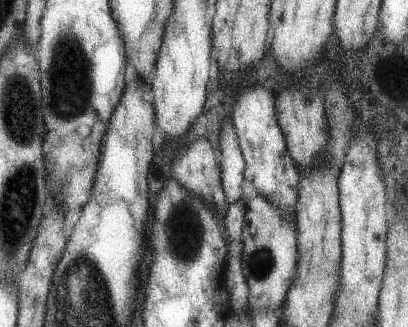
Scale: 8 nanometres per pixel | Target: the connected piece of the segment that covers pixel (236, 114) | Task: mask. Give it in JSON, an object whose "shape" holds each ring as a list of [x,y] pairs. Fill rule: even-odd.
{"shape":[[[253,87],[247,91],[241,91],[237,101],[233,103],[231,111],[232,126],[234,127],[237,143],[242,153],[245,169],[244,178],[251,181],[258,195],[269,204],[286,214],[286,217],[294,217],[294,209],[297,201],[298,169],[296,163],[288,154],[284,135],[273,117],[274,101],[267,89]]]}

